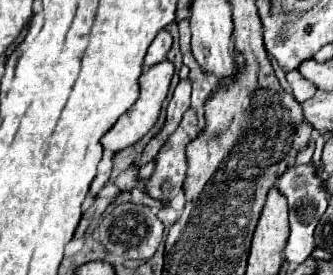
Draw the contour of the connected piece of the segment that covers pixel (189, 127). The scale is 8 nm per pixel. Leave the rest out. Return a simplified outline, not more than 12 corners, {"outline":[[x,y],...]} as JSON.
{"outline":[[189,108],[157,154],[145,190],[171,202],[183,188],[185,146],[199,134]]}

